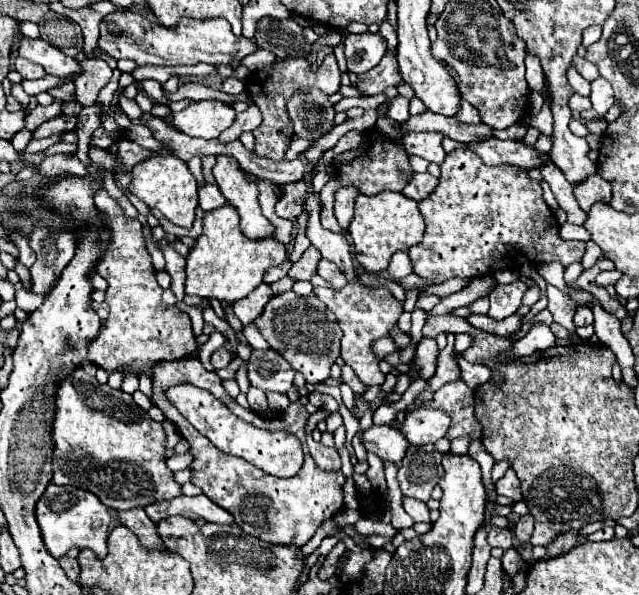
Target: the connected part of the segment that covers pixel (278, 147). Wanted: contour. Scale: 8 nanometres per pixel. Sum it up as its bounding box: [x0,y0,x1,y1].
[245,54,341,160]

